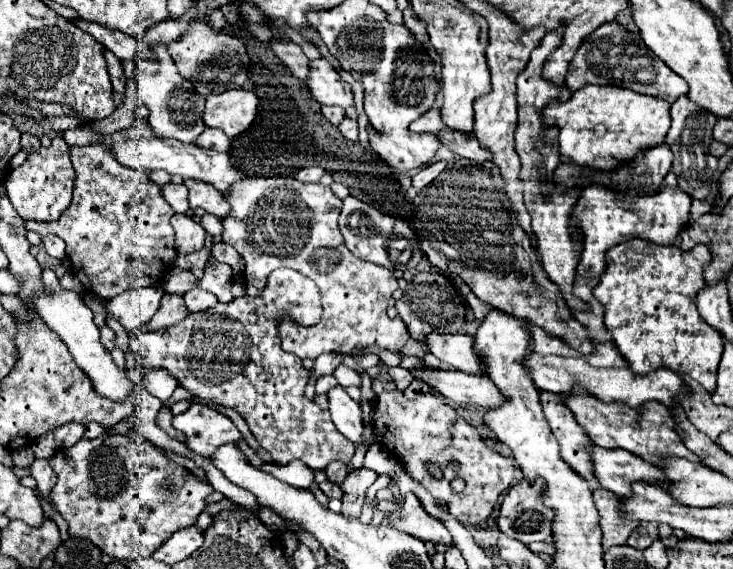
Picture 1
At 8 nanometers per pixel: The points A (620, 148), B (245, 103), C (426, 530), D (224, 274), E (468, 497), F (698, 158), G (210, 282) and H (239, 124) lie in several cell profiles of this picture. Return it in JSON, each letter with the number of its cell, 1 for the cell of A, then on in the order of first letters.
{"A":1,"B":2,"C":3,"D":4,"E":5,"F":6,"G":4,"H":2}

